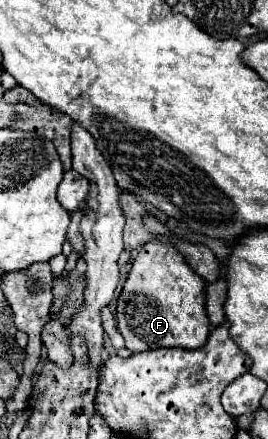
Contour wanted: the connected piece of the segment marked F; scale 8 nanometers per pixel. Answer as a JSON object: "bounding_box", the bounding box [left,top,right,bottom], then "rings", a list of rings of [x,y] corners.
{"bounding_box":[116,241,210,353],"rings":[[[160,241],[146,243],[134,257],[116,305],[116,321],[126,349],[132,353],[160,347],[200,349],[210,335],[210,321],[204,309],[204,287],[206,281],[188,267],[172,245]]]}

